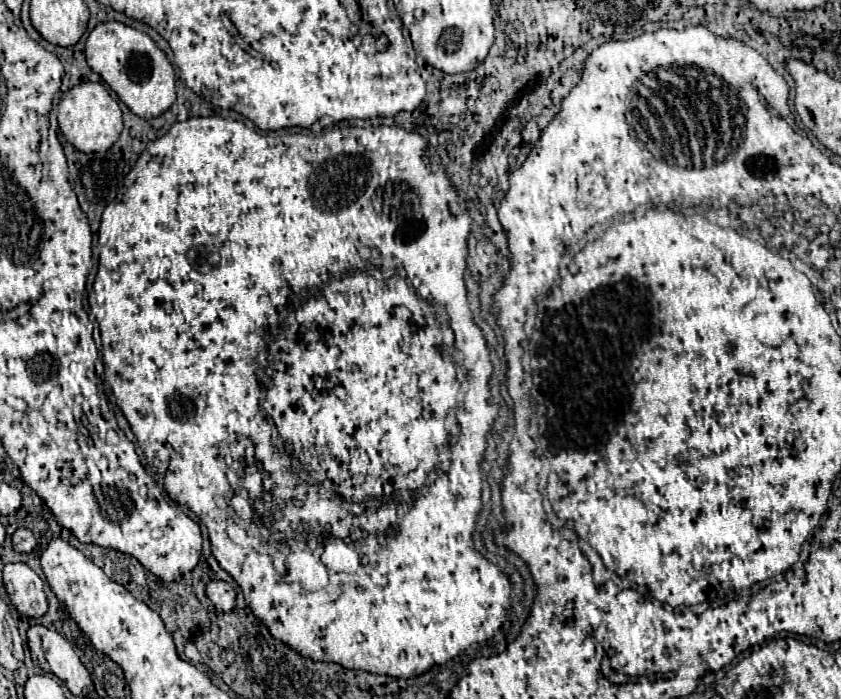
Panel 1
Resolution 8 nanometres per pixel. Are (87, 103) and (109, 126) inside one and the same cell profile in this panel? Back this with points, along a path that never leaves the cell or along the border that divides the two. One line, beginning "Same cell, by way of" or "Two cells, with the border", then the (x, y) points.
Same cell, by way of (108, 122)

